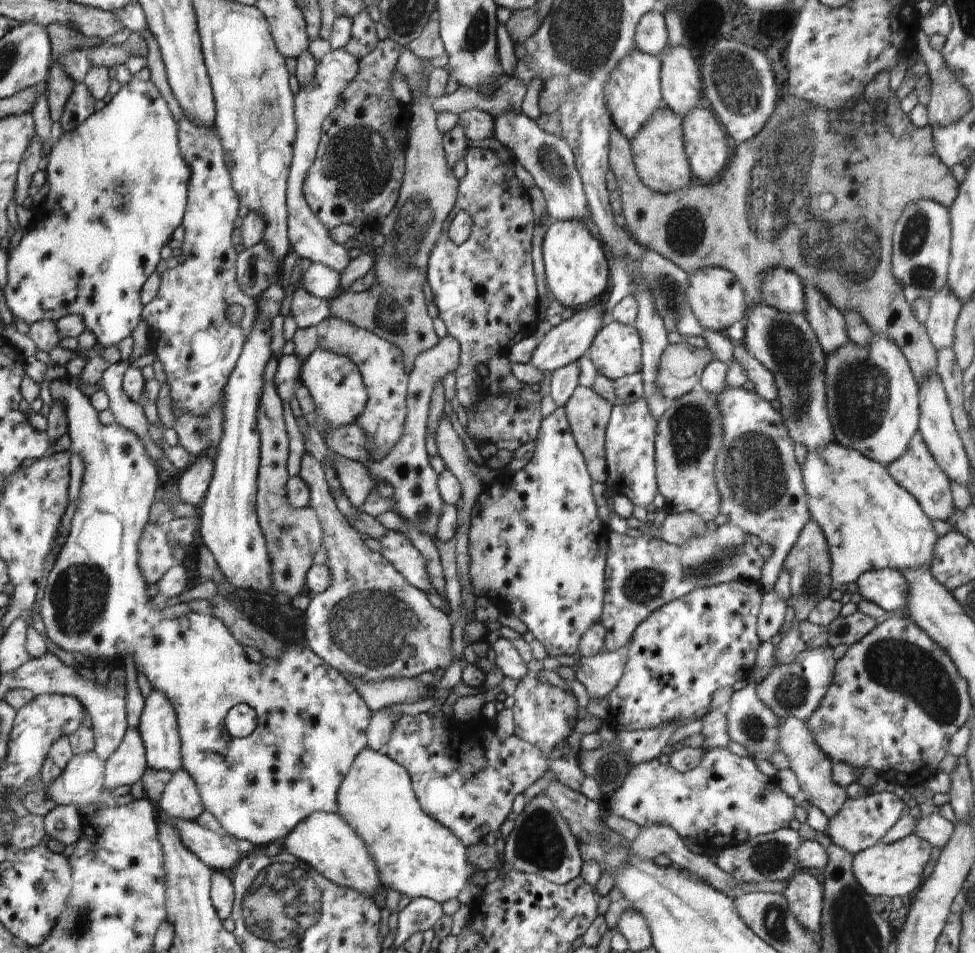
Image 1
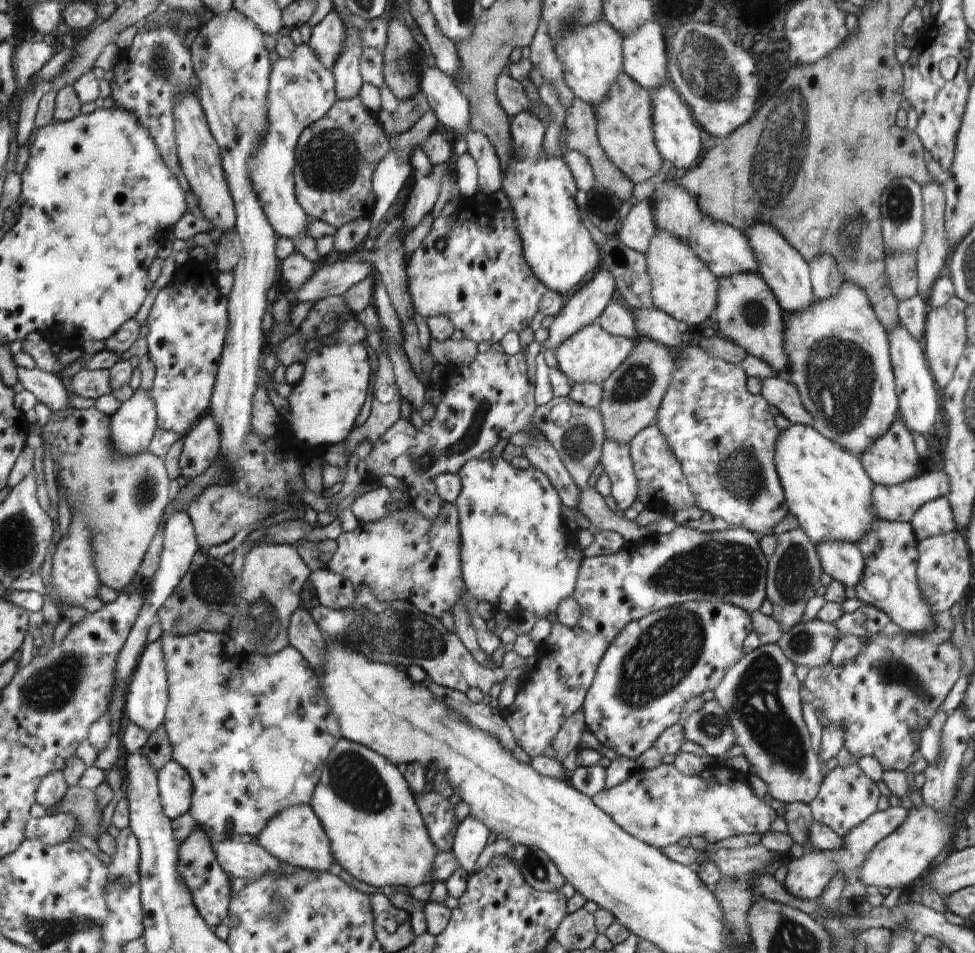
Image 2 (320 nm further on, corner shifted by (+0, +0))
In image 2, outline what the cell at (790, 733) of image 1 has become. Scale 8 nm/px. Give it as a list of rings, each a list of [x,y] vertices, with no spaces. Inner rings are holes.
[[[776,643],[761,644],[731,666],[712,692],[713,698],[727,712],[734,731],[734,745],[738,744],[744,750],[743,755],[751,767],[750,773],[754,772],[768,786],[768,798],[784,804],[793,802],[809,804],[819,791],[819,786],[828,770],[820,764],[818,753],[812,748],[798,693],[800,683],[794,670],[795,666],[784,656]]]

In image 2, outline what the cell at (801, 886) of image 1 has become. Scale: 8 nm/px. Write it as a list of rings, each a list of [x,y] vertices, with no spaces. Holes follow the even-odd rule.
[[[888,807],[883,811],[876,811],[866,818],[864,822],[849,830],[842,838],[842,846],[838,850],[818,850],[806,848],[800,858],[794,858],[788,865],[788,871],[783,886],[796,898],[818,899],[829,885],[831,878],[839,873],[846,882],[854,882],[860,876],[860,869],[867,856],[877,842],[886,838],[904,822],[908,811],[899,807]]]

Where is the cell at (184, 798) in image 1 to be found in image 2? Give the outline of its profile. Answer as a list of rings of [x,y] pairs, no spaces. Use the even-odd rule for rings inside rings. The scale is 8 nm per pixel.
[[[174,759],[169,760],[160,769],[159,794],[162,796],[163,810],[167,813],[168,818],[174,820],[175,818],[182,817],[184,813],[188,813],[191,810],[190,798],[193,797],[193,784],[193,782],[190,782],[188,771]]]

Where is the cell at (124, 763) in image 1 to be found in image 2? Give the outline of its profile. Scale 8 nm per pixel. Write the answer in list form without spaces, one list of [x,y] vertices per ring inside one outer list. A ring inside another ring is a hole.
[[[52,812],[44,817],[32,817],[27,822],[27,837],[50,846],[57,845],[71,840],[70,836],[78,825],[77,819],[73,815]]]

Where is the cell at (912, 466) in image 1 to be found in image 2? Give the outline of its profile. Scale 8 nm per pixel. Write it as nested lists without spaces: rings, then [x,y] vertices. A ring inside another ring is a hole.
[[[896,420],[883,435],[861,452],[859,459],[873,484],[890,486],[905,483],[916,477],[920,457],[916,453],[914,440],[907,426],[902,420]]]

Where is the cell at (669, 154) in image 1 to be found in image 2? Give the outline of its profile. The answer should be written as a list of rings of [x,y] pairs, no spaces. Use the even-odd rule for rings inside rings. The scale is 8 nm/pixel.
[[[622,71],[608,89],[607,97],[592,106],[602,150],[614,166],[617,166],[634,184],[644,182],[648,178],[656,180],[656,174],[662,166],[663,158],[656,148],[652,128],[651,100],[654,93],[640,86]]]

